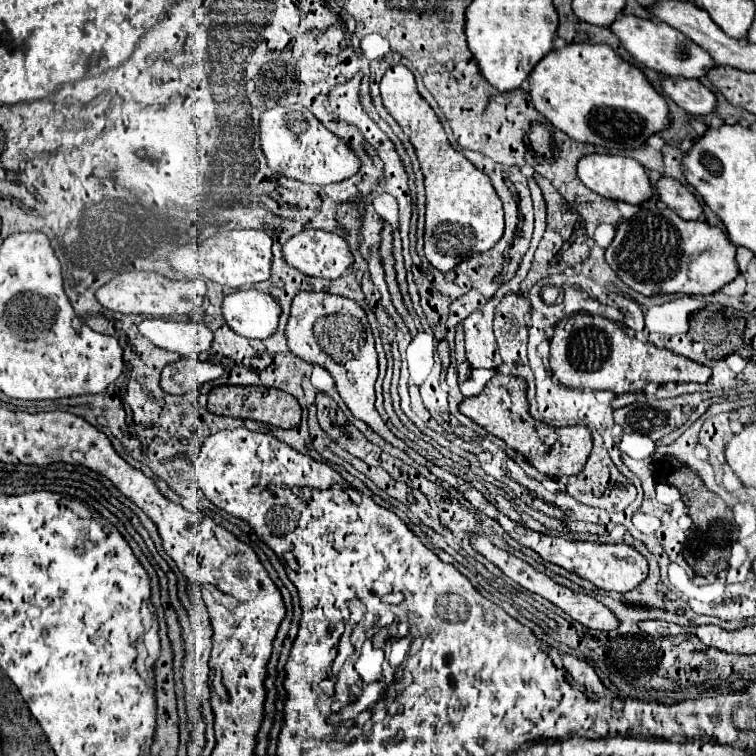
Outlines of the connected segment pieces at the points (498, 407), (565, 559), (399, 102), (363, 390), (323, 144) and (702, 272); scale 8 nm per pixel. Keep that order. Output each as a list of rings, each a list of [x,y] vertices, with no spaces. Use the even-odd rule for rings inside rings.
[[[497,374],[493,376],[481,394],[465,398],[459,404],[459,412],[471,418],[475,424],[485,428],[489,434],[501,438],[507,446],[521,452],[525,460],[535,466],[541,474],[549,478],[579,474],[585,468],[587,456],[591,452],[591,434],[585,426],[571,428],[553,428],[543,422],[537,422],[529,414],[529,404],[525,398],[525,380],[517,376]]]
[[[433,472],[437,478],[441,480],[447,480],[451,482],[453,488],[457,488],[479,512],[487,514],[489,518],[497,520],[503,530],[515,538],[521,546],[527,546],[531,550],[535,550],[545,562],[551,562],[551,564],[557,564],[569,572],[575,572],[577,576],[581,576],[583,580],[589,580],[593,582],[597,588],[601,590],[607,590],[607,592],[629,592],[633,590],[635,586],[639,586],[645,578],[647,578],[647,560],[633,548],[633,546],[627,546],[627,544],[597,544],[597,542],[573,542],[573,540],[563,540],[563,538],[555,538],[555,536],[545,536],[545,534],[539,534],[535,530],[529,530],[513,520],[509,520],[505,514],[501,514],[489,500],[485,500],[475,488],[471,488],[469,484],[465,484],[461,478],[457,476],[447,476],[445,472]]]
[[[393,66],[381,78],[381,98],[415,148],[425,184],[425,256],[441,272],[449,272],[461,260],[485,252],[503,236],[503,206],[491,180],[447,142],[443,126],[431,106],[419,96],[413,74],[405,66]]]
[[[297,292],[291,302],[291,316],[285,326],[285,338],[289,350],[309,362],[323,366],[335,380],[337,390],[351,410],[351,414],[363,420],[373,432],[377,432],[385,442],[403,448],[409,452],[403,440],[395,438],[391,430],[385,426],[381,416],[377,414],[375,402],[375,380],[377,380],[377,352],[371,336],[371,328],[367,324],[367,316],[359,304],[349,298],[333,296],[327,292]]]
[[[275,106],[261,114],[261,150],[267,158],[267,166],[285,178],[293,178],[305,184],[333,184],[353,176],[359,170],[359,158],[349,146],[331,134],[307,108],[303,106]]]
[[[657,202],[651,208],[641,208],[641,212],[629,220],[623,220],[617,226],[615,238],[605,250],[607,264],[617,272],[621,282],[635,292],[643,296],[655,296],[655,294],[713,294],[723,284],[731,282],[739,274],[739,266],[735,260],[735,246],[729,242],[729,238],[723,234],[721,228],[711,226],[701,220],[689,220],[685,222],[679,218],[673,210],[669,210],[665,204]]]

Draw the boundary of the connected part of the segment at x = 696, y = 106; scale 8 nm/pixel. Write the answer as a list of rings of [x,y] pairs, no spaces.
[[[665,76],[661,82],[663,96],[671,98],[687,114],[703,116],[715,110],[715,94],[705,88],[699,80],[689,80],[681,76]]]

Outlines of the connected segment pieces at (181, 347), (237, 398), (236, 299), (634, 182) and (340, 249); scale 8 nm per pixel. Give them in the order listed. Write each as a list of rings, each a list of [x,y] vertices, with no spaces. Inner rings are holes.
[[[147,318],[139,324],[139,332],[155,346],[177,352],[181,356],[195,356],[211,348],[213,334],[207,326],[195,322],[175,322],[163,318]]]
[[[217,386],[209,392],[209,412],[219,416],[231,416],[241,420],[257,420],[263,424],[271,424],[277,428],[295,428],[301,422],[301,406],[299,402],[277,388],[265,386]]]
[[[237,290],[223,298],[225,324],[243,338],[265,338],[277,328],[281,308],[275,298],[257,290]]]
[[[587,154],[579,160],[577,174],[587,188],[591,188],[593,192],[597,192],[597,194],[601,194],[603,198],[609,198],[609,200],[623,200],[623,202],[629,202],[629,204],[641,204],[641,202],[649,200],[651,194],[653,194],[645,168],[637,160],[627,158],[627,156]]]
[[[311,230],[293,236],[283,248],[283,260],[305,276],[335,280],[353,264],[343,238],[333,232]]]

